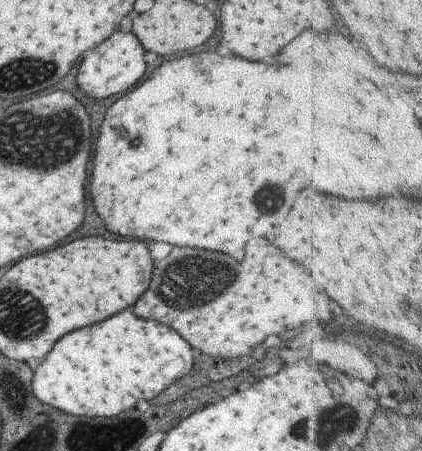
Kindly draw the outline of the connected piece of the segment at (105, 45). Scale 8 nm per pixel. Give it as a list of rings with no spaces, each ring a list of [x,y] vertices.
[[[115,30],[108,38],[96,44],[92,52],[86,52],[84,58],[78,64],[76,72],[76,86],[78,90],[94,100],[104,100],[108,96],[120,94],[134,86],[142,74],[144,74],[144,56],[145,50],[140,46],[139,40],[130,32],[127,33]]]

